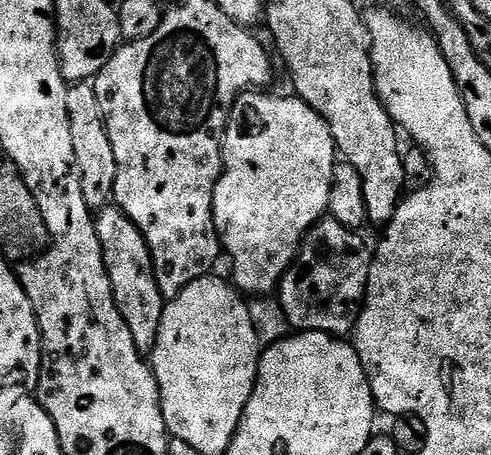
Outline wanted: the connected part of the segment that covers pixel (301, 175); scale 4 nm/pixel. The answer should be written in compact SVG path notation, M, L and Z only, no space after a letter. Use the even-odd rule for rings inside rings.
M251 89L242 92L234 101L234 107L230 110L230 119L226 123L226 133L222 140L222 175L214 187L214 220L218 230L218 238L221 239L225 254L230 254L230 263L234 266L234 279L232 283L243 296L246 297L270 297L277 292L278 285L282 281L282 274L298 256L298 248L302 245L302 238L313 229L314 224L323 218L328 211L328 193L334 176L336 162L336 148L334 138L328 129L328 125L319 117L303 99L286 95L262 95L261 90Z

